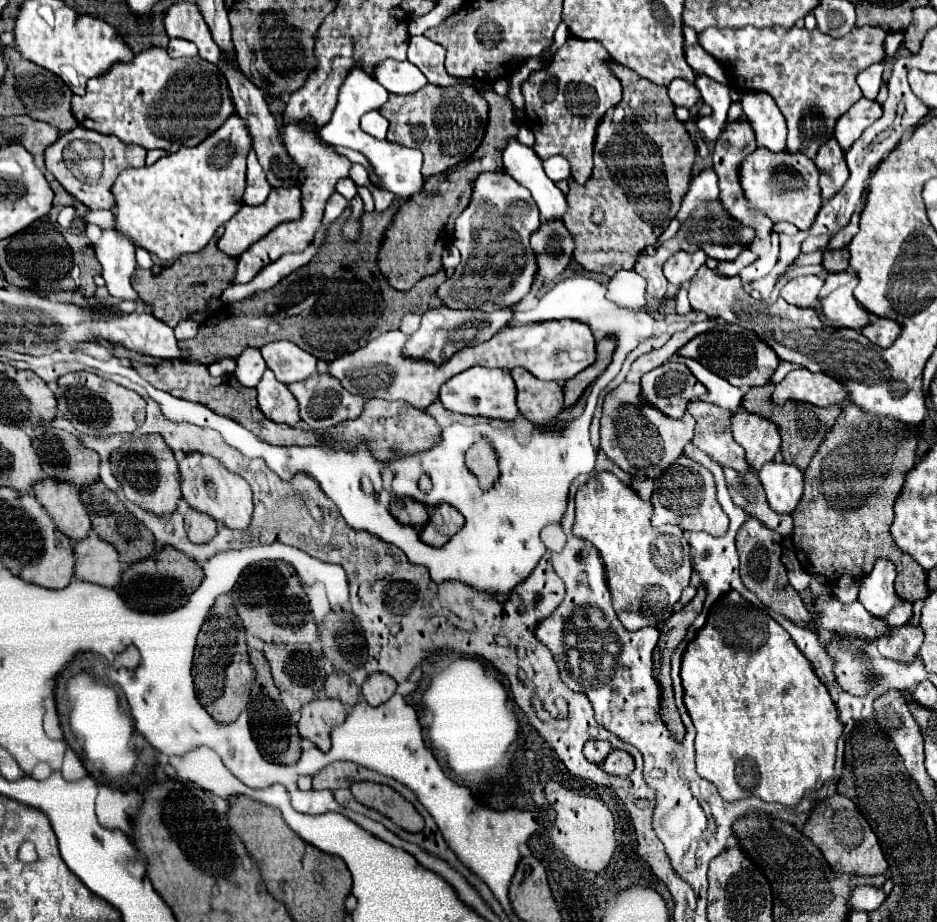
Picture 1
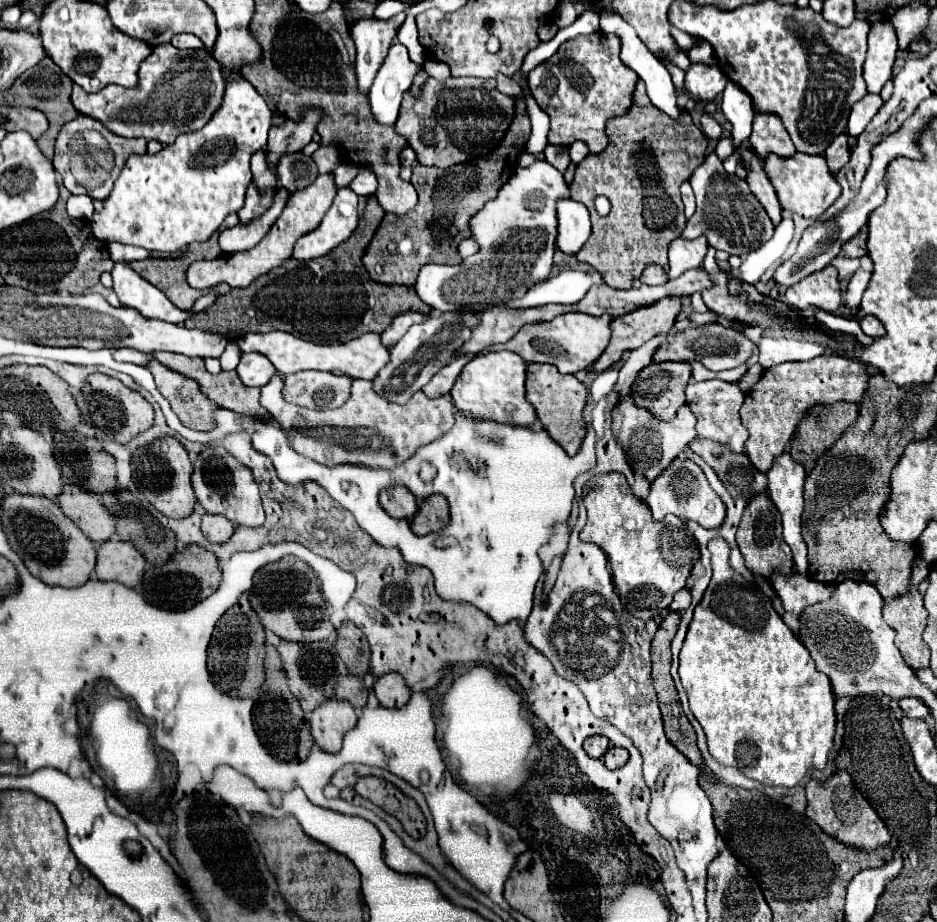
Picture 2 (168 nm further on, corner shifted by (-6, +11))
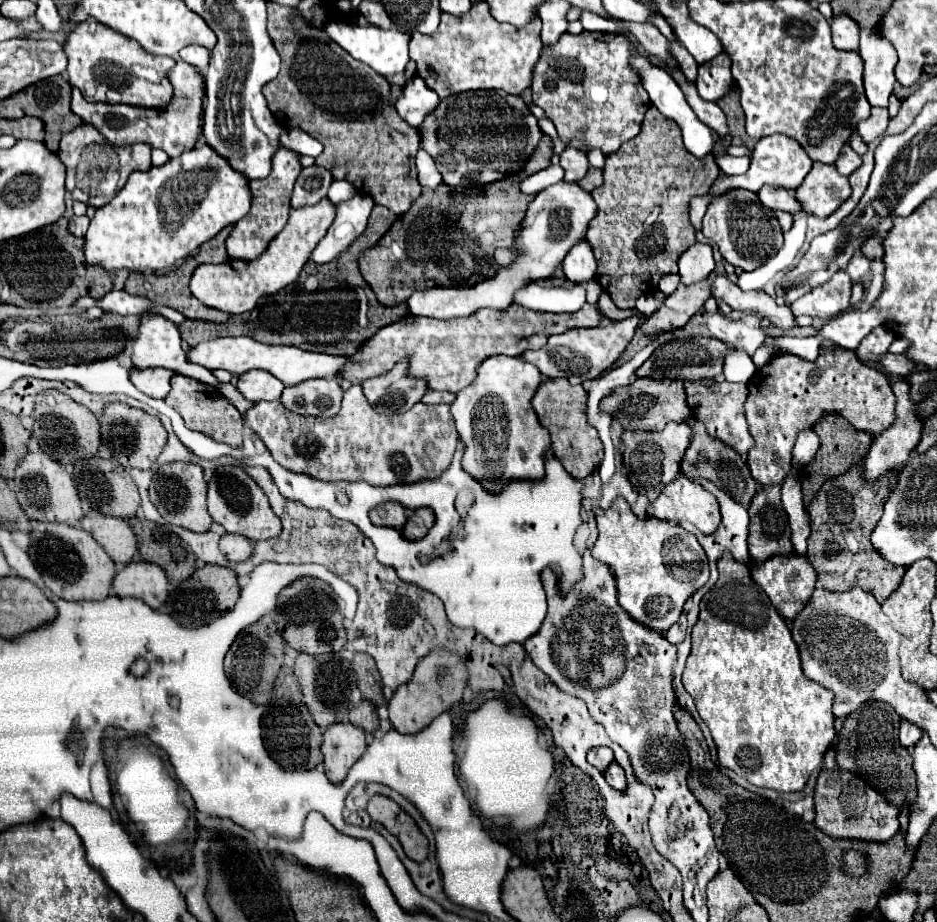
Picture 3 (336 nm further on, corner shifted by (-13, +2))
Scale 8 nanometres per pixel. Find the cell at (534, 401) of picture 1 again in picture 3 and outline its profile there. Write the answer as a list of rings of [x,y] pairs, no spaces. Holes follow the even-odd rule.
[[[548,378],[538,386],[536,396],[532,398],[532,408],[536,410],[542,426],[550,432],[554,456],[574,478],[586,478],[600,466],[604,448],[598,430],[588,424],[586,390],[582,386],[572,386],[566,378]]]

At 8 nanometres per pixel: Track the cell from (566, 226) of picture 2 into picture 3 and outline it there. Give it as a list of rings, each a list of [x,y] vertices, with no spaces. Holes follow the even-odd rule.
[[[582,238],[564,258],[562,262],[564,274],[568,280],[572,282],[584,282],[594,278],[596,274],[596,258],[594,252],[590,248],[590,242],[586,238]]]

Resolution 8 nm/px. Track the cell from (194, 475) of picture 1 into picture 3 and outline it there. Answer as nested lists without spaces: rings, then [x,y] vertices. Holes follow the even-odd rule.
[[[220,466],[208,482],[208,512],[214,522],[222,524],[226,532],[242,534],[248,540],[268,540],[280,534],[280,518],[272,512],[262,488],[240,466]]]

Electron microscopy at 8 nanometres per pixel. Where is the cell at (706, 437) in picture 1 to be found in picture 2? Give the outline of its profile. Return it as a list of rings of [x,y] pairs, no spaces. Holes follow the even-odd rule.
[[[709,379],[709,381],[699,381],[699,383],[689,383],[685,389],[685,395],[687,395],[687,405],[697,417],[697,435],[703,439],[715,439],[719,443],[727,443],[731,451],[741,453],[749,433],[739,419],[739,409],[745,399],[745,393],[739,391],[739,385],[719,381],[719,379]]]

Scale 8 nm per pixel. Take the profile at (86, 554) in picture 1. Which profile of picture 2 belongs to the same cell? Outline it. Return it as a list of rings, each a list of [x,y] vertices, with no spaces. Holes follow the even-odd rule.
[[[107,541],[99,547],[95,575],[101,581],[119,581],[125,587],[137,587],[143,581],[147,561],[125,541]]]

